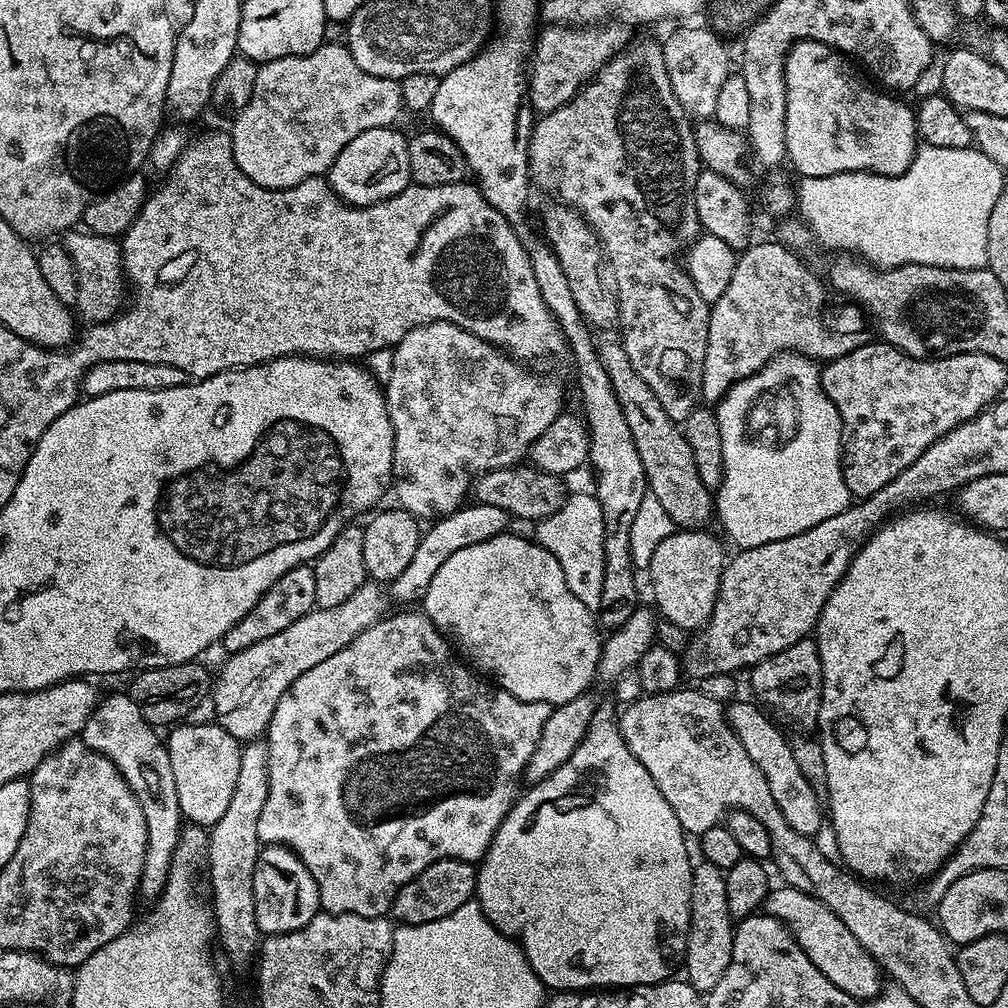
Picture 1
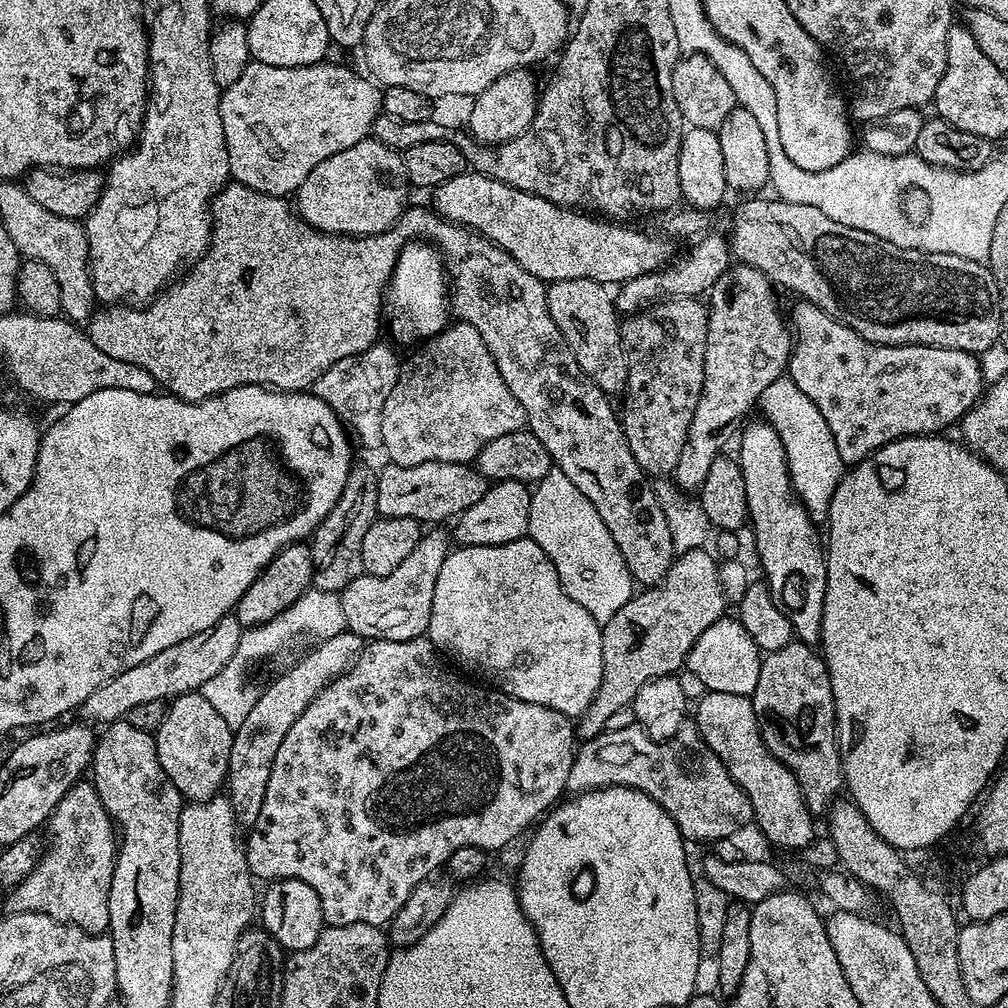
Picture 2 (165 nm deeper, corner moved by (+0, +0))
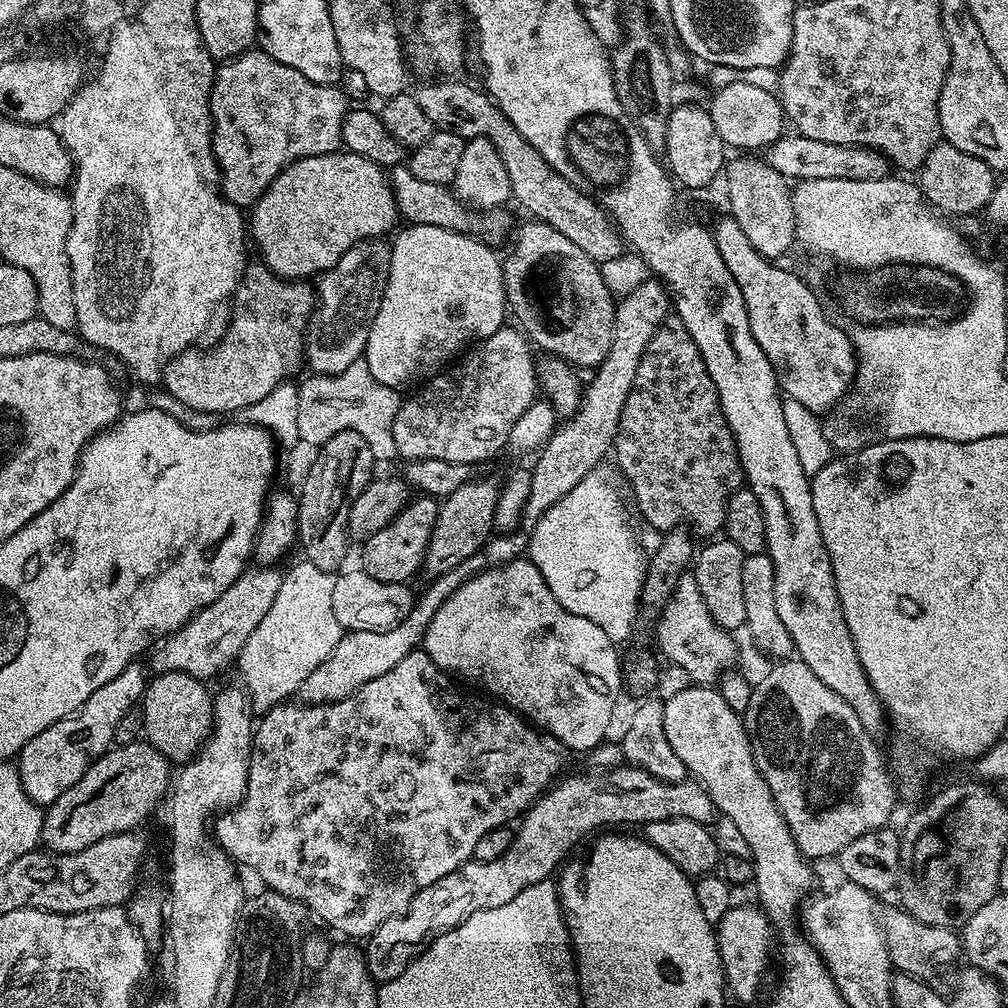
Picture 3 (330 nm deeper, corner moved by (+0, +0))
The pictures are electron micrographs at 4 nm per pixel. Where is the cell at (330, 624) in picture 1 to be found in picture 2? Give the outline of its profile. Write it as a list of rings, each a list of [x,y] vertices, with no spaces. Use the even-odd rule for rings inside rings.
[[[428,530],[418,546],[390,574],[361,574],[339,593],[346,614],[347,631],[357,632],[365,641],[414,640],[423,637],[430,626],[430,610],[434,606],[434,585],[450,551],[450,536],[444,530]]]

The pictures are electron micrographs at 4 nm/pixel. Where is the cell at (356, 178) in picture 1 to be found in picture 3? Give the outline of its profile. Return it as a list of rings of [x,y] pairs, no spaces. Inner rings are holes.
[[[337,150],[295,160],[282,169],[274,182],[270,182],[267,190],[251,205],[250,240],[256,243],[260,251],[259,259],[274,275],[284,280],[308,280],[334,267],[338,258],[350,250],[350,246],[363,240],[387,237],[387,232],[391,233],[397,227],[396,220],[398,213],[389,173],[380,165],[370,162],[370,158]]]

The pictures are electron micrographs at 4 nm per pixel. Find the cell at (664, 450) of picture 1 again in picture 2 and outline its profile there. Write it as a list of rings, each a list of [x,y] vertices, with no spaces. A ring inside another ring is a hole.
[[[590,278],[554,280],[547,285],[547,290],[550,318],[562,330],[562,338],[566,338],[578,366],[609,397],[619,397],[628,386],[628,354],[613,293]]]

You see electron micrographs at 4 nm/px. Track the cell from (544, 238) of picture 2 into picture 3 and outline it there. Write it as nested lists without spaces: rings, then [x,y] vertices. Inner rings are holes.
[[[397,166],[391,169],[390,183],[397,213],[403,219],[405,216],[408,224],[442,226],[442,230],[461,232],[489,246],[497,246],[496,244],[502,243],[504,239],[505,243],[513,231],[514,223],[512,224],[511,218],[504,213],[503,207],[483,210],[469,208],[458,199],[449,185],[434,186],[434,182],[421,182],[419,178],[414,178],[414,174],[410,174],[407,166]]]

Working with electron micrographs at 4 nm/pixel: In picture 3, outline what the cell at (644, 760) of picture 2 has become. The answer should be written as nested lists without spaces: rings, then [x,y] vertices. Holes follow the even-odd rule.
[[[623,767],[612,768],[605,776],[572,776],[569,780],[561,779],[524,813],[519,821],[520,829],[515,829],[510,850],[506,850],[502,858],[494,858],[494,862],[469,860],[467,864],[458,866],[458,870],[446,874],[446,878],[438,878],[438,882],[426,886],[426,890],[419,892],[404,912],[399,912],[394,918],[386,918],[386,922],[382,922],[382,926],[378,926],[378,930],[374,930],[366,940],[368,973],[377,985],[398,978],[398,974],[402,974],[402,970],[406,970],[406,966],[410,966],[414,958],[421,956],[439,936],[470,918],[470,914],[478,914],[478,910],[494,910],[522,894],[526,886],[534,886],[534,882],[549,879],[553,875],[551,872],[555,873],[565,863],[564,855],[571,850],[572,844],[578,843],[583,836],[588,836],[591,832],[599,833],[601,830],[611,829],[608,828],[611,824],[643,826],[670,818],[690,818],[690,822],[707,825],[713,819],[712,799],[708,797],[702,785],[688,778],[679,780],[677,784],[667,784],[640,768]]]

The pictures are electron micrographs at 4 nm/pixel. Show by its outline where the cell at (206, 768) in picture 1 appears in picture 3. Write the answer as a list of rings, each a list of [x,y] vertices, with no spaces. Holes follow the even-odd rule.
[[[161,672],[147,681],[142,697],[144,736],[173,765],[187,764],[212,733],[214,696],[208,687],[205,681],[185,672]]]

